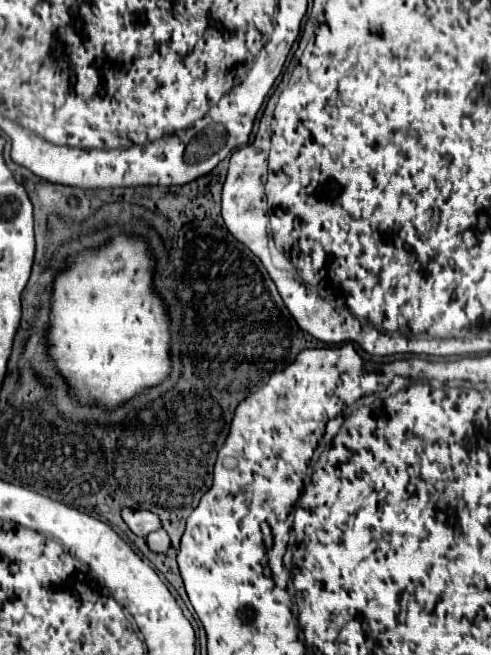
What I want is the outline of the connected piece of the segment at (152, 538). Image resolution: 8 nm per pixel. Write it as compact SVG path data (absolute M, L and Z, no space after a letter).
M159 529L159 531L155 531L155 533L151 533L147 537L147 545L155 553L165 553L171 547L171 539L169 539L169 535L167 535L165 529Z

